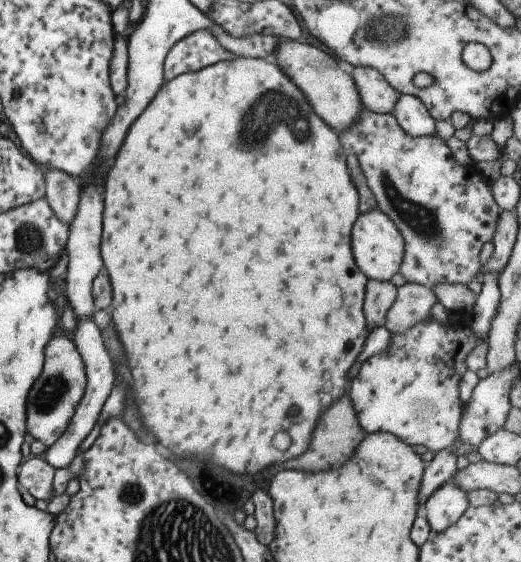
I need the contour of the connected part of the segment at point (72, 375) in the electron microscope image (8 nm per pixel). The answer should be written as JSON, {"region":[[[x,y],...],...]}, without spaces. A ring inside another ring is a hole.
{"region":[[[52,335],[52,338],[46,342],[43,357],[40,376],[34,380],[30,394],[26,396],[25,432],[42,442],[46,448],[50,448],[66,430],[84,394],[86,374],[84,374],[82,358],[70,338]]]}

